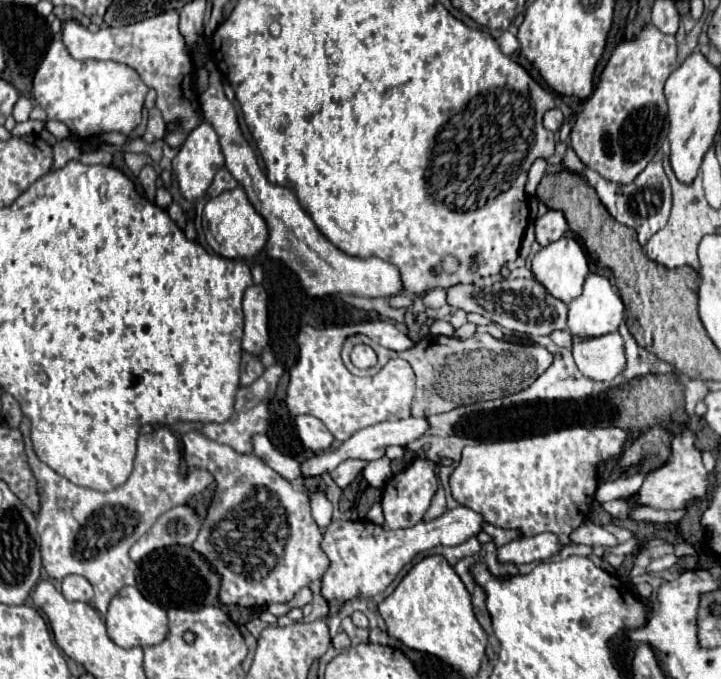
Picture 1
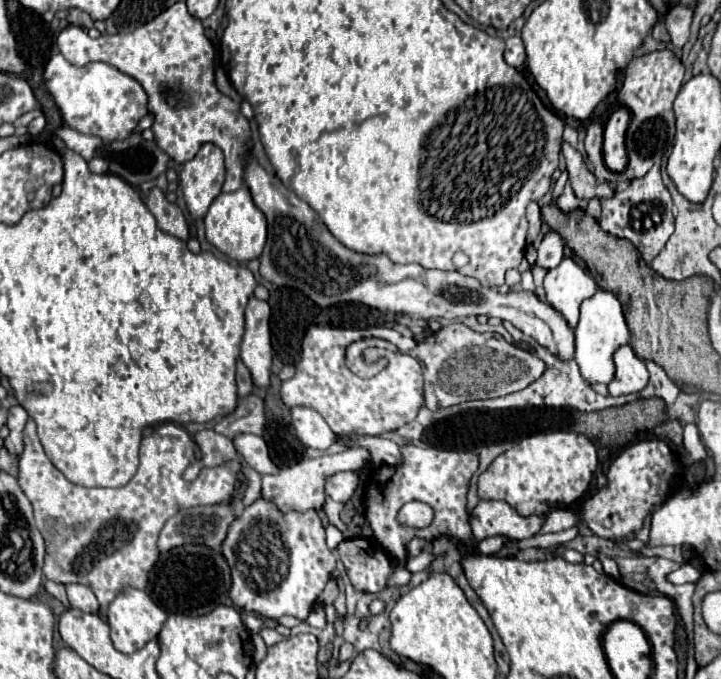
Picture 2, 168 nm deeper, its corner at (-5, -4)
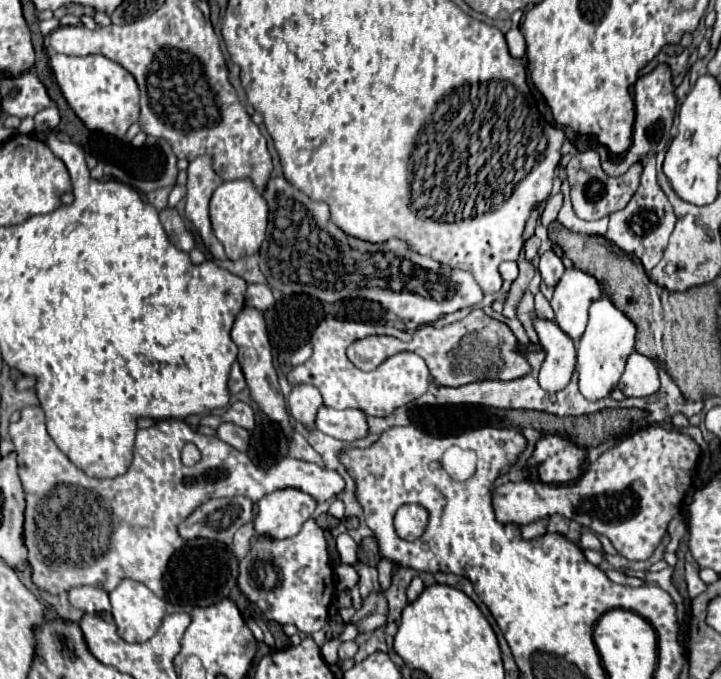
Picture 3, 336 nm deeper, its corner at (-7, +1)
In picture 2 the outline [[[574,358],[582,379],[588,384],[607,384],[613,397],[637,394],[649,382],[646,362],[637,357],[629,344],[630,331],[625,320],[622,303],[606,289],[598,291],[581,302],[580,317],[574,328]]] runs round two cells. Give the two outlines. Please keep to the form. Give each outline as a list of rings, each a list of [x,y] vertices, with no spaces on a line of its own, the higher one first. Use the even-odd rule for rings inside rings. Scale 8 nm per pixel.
[[[606,289],[598,291],[581,302],[580,317],[574,328],[574,358],[579,367],[582,379],[588,384],[608,384],[615,374],[613,354],[618,347],[629,344],[630,331],[625,320],[622,303],[617,296]]]
[[[624,345],[616,349],[613,354],[615,374],[612,382],[607,384],[609,393],[613,397],[627,394],[637,394],[649,382],[649,372],[646,362],[637,357],[631,345]]]

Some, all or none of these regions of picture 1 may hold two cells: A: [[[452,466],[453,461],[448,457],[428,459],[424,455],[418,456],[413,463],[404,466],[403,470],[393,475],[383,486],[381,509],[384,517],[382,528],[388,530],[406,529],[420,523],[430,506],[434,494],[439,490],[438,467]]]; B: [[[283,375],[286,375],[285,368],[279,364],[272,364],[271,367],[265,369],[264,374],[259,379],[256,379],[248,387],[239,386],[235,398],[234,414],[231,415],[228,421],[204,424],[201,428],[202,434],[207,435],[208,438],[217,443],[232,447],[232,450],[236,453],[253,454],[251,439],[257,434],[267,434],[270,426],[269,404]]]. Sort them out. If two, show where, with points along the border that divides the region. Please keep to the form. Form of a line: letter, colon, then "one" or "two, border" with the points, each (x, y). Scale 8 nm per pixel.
A: one
B: one

